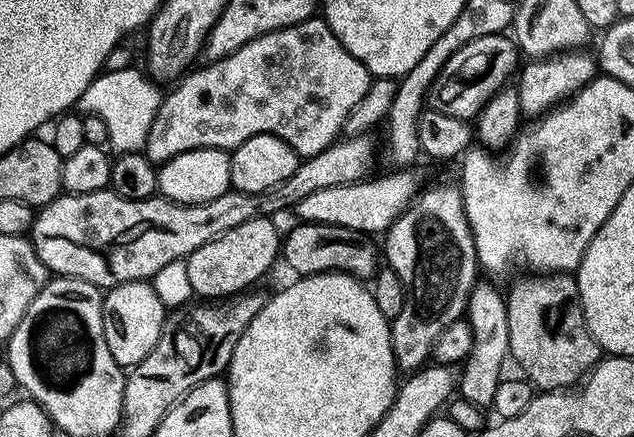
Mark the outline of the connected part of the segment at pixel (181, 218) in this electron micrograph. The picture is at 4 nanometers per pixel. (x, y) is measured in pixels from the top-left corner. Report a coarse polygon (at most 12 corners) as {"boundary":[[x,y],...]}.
{"boundary":[[341,137],[257,194],[187,206],[111,188],[39,207],[44,267],[101,288],[150,280],[246,220],[367,179]]}

